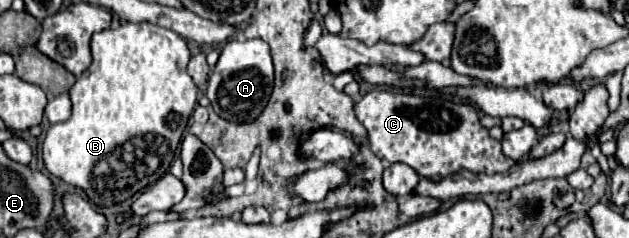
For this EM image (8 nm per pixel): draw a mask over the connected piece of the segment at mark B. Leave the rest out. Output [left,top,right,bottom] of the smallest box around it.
[42,22,198,206]

